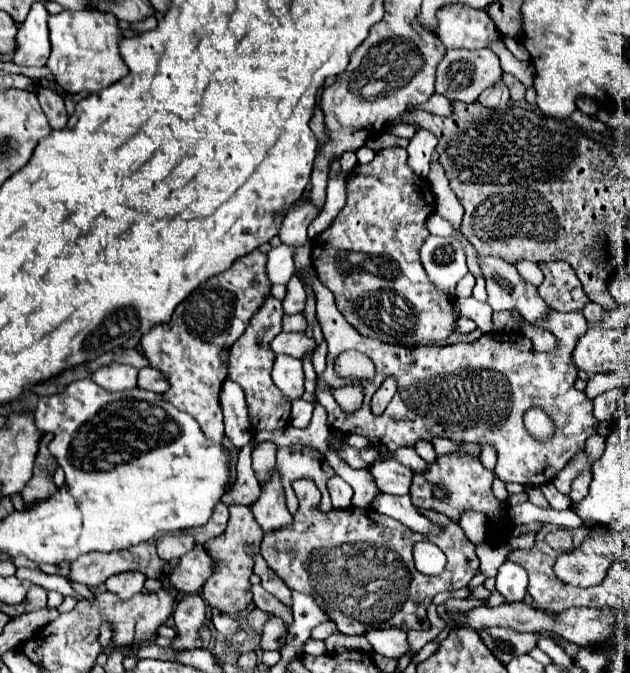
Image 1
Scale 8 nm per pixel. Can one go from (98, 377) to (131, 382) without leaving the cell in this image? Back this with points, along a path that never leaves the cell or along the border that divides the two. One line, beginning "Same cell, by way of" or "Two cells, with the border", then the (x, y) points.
Same cell, by way of (104, 374)

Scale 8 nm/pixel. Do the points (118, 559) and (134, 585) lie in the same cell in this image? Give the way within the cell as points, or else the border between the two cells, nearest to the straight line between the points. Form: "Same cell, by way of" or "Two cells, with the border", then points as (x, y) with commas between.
Two cells, with the border (103, 588), (104, 583), (111, 576), (114, 576), (115, 574), (120, 574), (121, 572), (142, 572), (146, 576), (146, 579)

